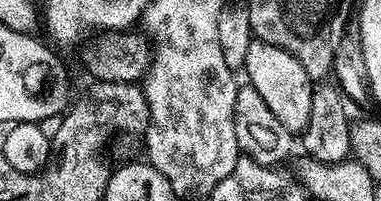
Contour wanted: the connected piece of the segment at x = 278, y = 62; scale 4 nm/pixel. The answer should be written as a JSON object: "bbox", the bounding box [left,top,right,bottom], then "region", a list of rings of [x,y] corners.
{"bbox":[242,40,313,135],"region":[[[252,40],[251,46],[245,54],[242,72],[247,73],[246,84],[251,85],[261,99],[265,99],[265,107],[277,115],[281,127],[285,127],[292,135],[302,134],[309,121],[309,107],[311,106],[311,91],[313,78],[281,47],[273,47],[264,41]]]}

